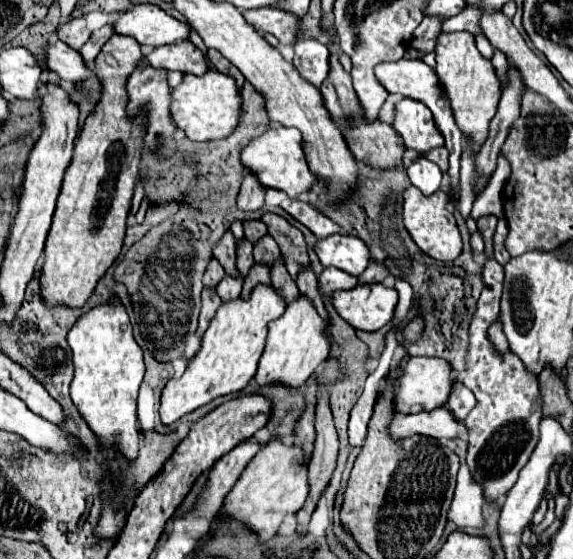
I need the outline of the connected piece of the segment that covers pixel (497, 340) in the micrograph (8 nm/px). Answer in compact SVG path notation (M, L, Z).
M497 321L497 323L491 325L489 337L491 337L491 341L493 341L493 345L495 345L497 351L503 353L503 351L509 349L509 347L507 347L507 339L505 339L505 335L503 335L503 331L501 331L501 321Z

